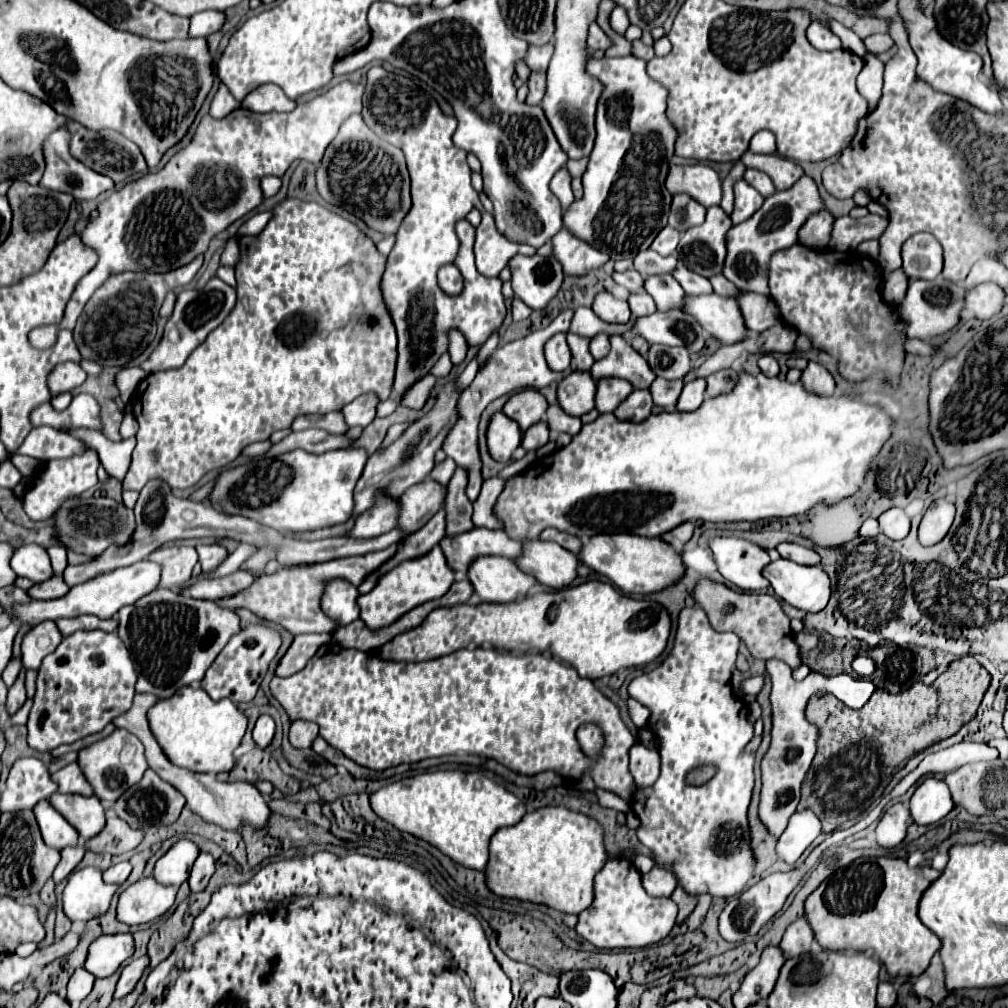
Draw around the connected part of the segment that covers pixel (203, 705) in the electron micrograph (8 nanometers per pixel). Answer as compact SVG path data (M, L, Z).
M182 688L170 698L158 700L148 710L150 732L160 744L166 758L192 772L228 772L234 766L234 748L246 732L246 716L228 698L214 702L202 688Z

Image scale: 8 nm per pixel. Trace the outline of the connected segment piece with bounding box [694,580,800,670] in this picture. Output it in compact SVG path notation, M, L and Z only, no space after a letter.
M700 580L694 590L694 600L706 612L710 624L718 632L734 632L750 650L754 658L770 660L778 658L786 662L792 670L800 666L800 648L794 642L794 634L790 630L790 620L782 612L780 602L770 594L750 594L750 592L734 592L724 584L712 580Z

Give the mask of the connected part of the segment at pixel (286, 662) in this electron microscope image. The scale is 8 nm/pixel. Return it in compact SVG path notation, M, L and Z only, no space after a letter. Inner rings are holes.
M300 634L294 636L288 652L280 658L274 674L276 676L290 676L296 674L306 666L306 662L316 654L316 650L322 644L328 644L332 640L330 634Z

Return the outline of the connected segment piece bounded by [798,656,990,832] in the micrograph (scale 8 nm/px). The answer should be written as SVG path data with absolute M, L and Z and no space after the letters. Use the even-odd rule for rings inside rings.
M964 656L954 660L932 686L916 682L916 686L900 694L890 694L888 690L878 688L860 710L844 706L832 694L812 696L806 706L806 718L818 728L818 742L816 742L818 752L802 782L802 800L798 808L812 810L822 822L822 832L832 832L840 824L858 818L870 804L880 800L892 776L898 770L902 770L914 754L956 734L966 722L970 722L976 716L976 710L988 686L990 686L990 674L972 656Z

